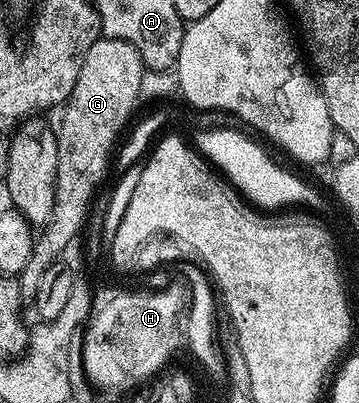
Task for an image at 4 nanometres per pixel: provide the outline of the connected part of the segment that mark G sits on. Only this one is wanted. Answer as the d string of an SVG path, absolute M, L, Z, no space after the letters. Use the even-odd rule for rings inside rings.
M101 37L90 45L86 53L86 61L82 61L82 69L78 72L78 81L74 81L72 96L67 103L63 104L62 112L64 116L60 119L60 127L56 131L56 144L58 145L58 169L56 170L56 188L54 189L54 207L48 222L43 224L38 238L35 240L32 256L26 261L26 265L18 276L20 285L20 298L24 301L32 301L36 298L38 281L42 281L42 273L52 267L60 255L72 243L72 238L81 234L88 216L88 208L92 203L92 196L96 190L105 182L104 174L108 171L108 158L114 155L114 148L117 146L120 134L124 131L124 126L128 123L128 118L132 115L132 110L136 107L136 102L141 102L142 96L140 86L146 68L138 49L121 39L109 39Z

